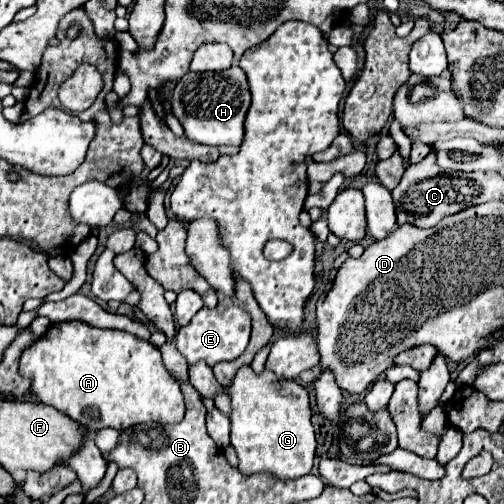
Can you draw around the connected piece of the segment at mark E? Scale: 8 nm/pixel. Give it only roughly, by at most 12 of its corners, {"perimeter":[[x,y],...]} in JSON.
{"perimeter":[[234,298],[202,308],[174,338],[192,366],[236,360],[250,318]]}

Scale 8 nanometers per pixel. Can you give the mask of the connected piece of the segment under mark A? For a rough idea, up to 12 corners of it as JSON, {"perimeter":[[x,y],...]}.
{"perimeter":[[52,324],[20,356],[38,404],[92,434],[180,422],[146,340]]}

